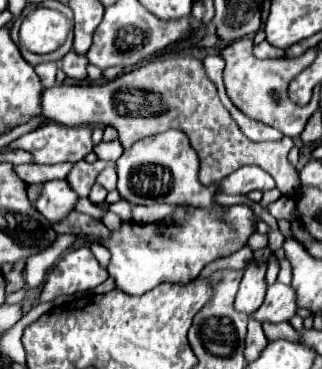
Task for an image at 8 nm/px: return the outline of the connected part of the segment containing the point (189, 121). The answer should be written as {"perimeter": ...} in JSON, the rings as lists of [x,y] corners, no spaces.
{"perimeter":[[[160,56],[144,62],[142,66],[106,82],[106,84],[60,84],[42,90],[40,114],[46,120],[80,126],[80,124],[104,124],[114,126],[120,134],[124,148],[130,148],[136,140],[144,136],[154,136],[170,128],[182,130],[190,146],[200,158],[200,180],[204,184],[218,182],[230,176],[240,166],[252,164],[268,172],[276,188],[284,196],[292,196],[300,186],[296,168],[288,160],[288,152],[294,146],[292,138],[284,136],[274,142],[250,142],[238,128],[230,112],[222,106],[214,82],[206,76],[204,64],[192,56]]]}

